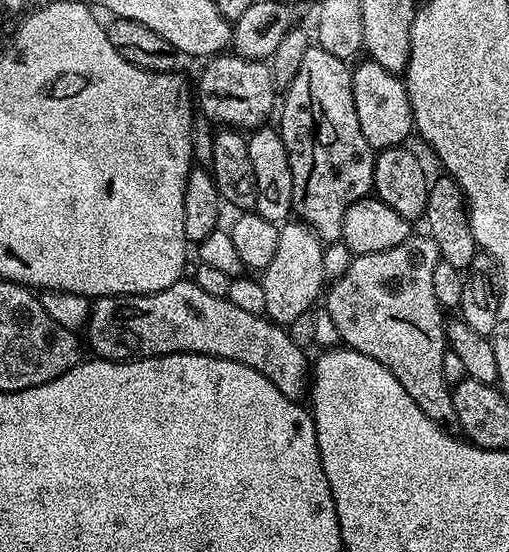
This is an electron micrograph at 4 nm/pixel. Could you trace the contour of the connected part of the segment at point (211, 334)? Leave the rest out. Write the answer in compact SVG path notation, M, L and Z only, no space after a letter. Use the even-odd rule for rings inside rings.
M182 278L176 280L171 286L167 286L167 290L159 290L151 294L143 294L142 296L99 296L92 301L89 309L89 318L85 321L83 329L84 339L87 341L89 348L94 357L102 360L144 360L146 356L170 356L176 352L190 352L191 354L199 354L200 356L214 356L215 358L223 358L231 362L239 362L243 366L251 366L251 370L259 370L259 374L266 376L272 384L276 386L284 396L295 401L300 401L307 392L307 377L311 372L310 357L305 357L305 352L288 336L286 329L280 324L273 323L272 320L264 315L256 316L255 314L247 314L247 310L239 310L239 306L235 306L235 302L231 302L224 296L216 296L215 294L206 294L205 291L199 290L199 286L193 283L192 279Z

